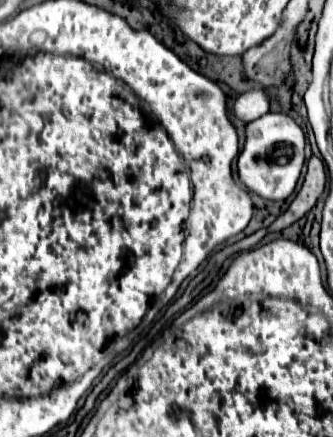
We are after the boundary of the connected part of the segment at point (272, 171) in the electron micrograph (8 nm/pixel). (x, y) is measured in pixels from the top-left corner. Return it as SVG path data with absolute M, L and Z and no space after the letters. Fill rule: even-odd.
M266 113L260 119L248 123L246 143L238 155L238 177L254 193L264 199L280 201L294 193L296 181L304 165L306 137L302 127L286 113Z

